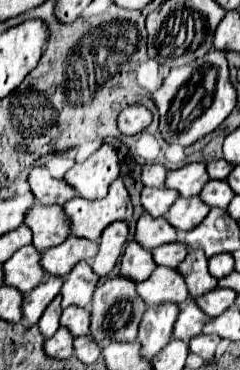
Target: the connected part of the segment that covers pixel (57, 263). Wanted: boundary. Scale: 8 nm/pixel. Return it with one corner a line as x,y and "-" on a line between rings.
69,235
63,243
55,245
53,249
47,249
43,253
41,265
43,265
43,269
47,273
65,277
69,273
69,269
73,269
73,265
77,261
93,259
97,255
97,249
99,249
99,245
95,241

